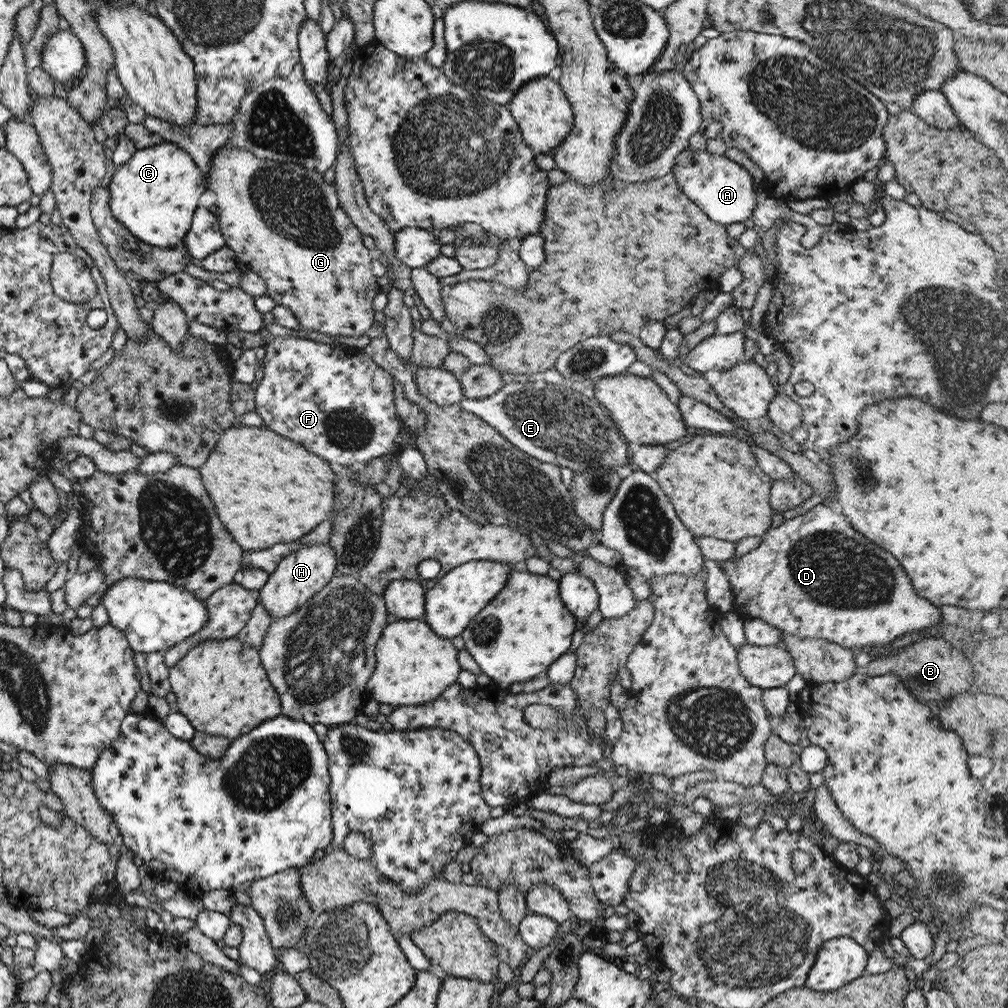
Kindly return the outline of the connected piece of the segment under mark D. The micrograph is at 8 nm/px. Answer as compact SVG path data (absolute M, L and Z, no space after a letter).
M818 503L805 513L801 513L801 515L797 515L786 521L784 520L775 528L769 528L763 534L763 539L756 548L753 548L739 558L732 557L729 560L725 560L725 562L717 562L717 565L724 572L729 583L733 595L732 608L745 608L749 616L761 619L767 624L801 639L820 639L823 642L829 640L829 642L854 651L861 648L869 650L871 648L879 648L879 646L887 646L889 642L897 640L899 636L913 634L913 632L923 632L923 630L935 626L941 620L941 611L939 611L939 608L935 607L931 601L917 595L915 589L911 587L911 581L909 581L907 573L899 565L899 561L895 560L895 557L891 553L884 551L881 547L871 543L870 540L867 540L862 534L855 531L841 512L838 512L832 506L827 506L825 503Z

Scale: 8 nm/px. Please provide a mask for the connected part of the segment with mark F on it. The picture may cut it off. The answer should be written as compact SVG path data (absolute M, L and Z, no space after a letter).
M265 327L255 331L267 339L267 343L263 346L265 348L264 358L262 359L263 376L253 391L255 406L252 410L259 415L263 426L272 430L275 434L279 434L279 436L285 436L285 438L301 444L305 450L313 452L315 456L323 458L324 461L335 462L335 464L341 464L341 466L345 467L358 467L371 461L372 458L395 450L395 440L399 438L399 422L397 422L397 414L395 414L395 407L393 406L393 378L386 370L379 368L379 365L376 365L371 360L371 357L352 348L339 348L327 344L319 344L304 338L293 338L291 336L287 338L273 337Z

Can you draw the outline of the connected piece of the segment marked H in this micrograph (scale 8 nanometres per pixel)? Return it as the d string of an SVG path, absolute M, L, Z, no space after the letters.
M329 542L317 545L301 545L283 557L275 570L268 573L267 580L258 590L258 602L267 611L270 619L285 617L305 604L323 585L327 584L336 572L335 553Z

